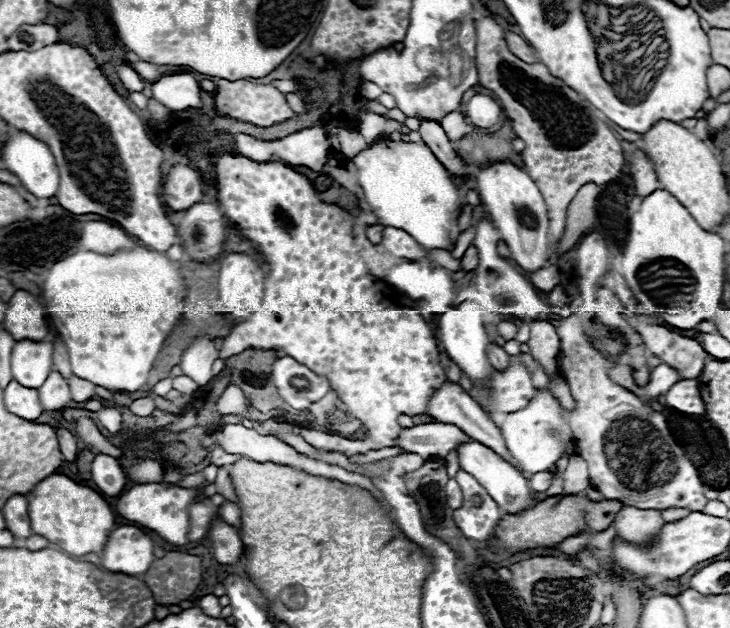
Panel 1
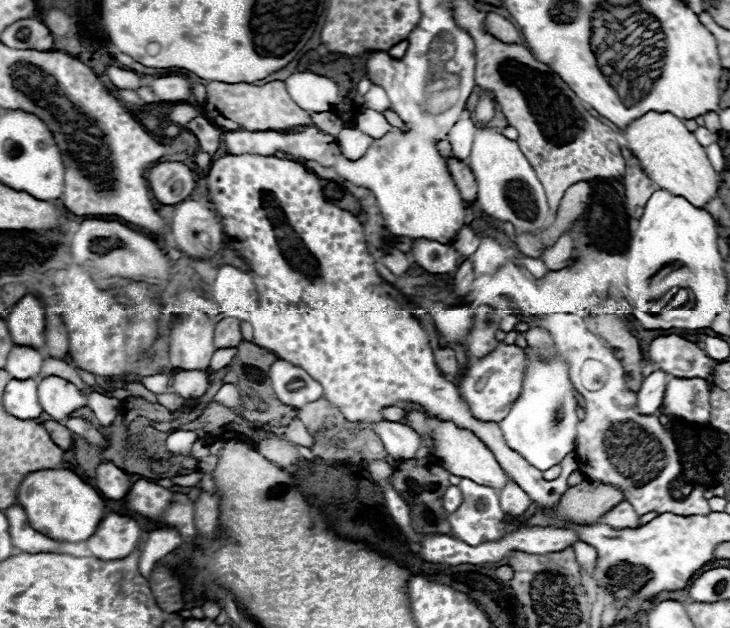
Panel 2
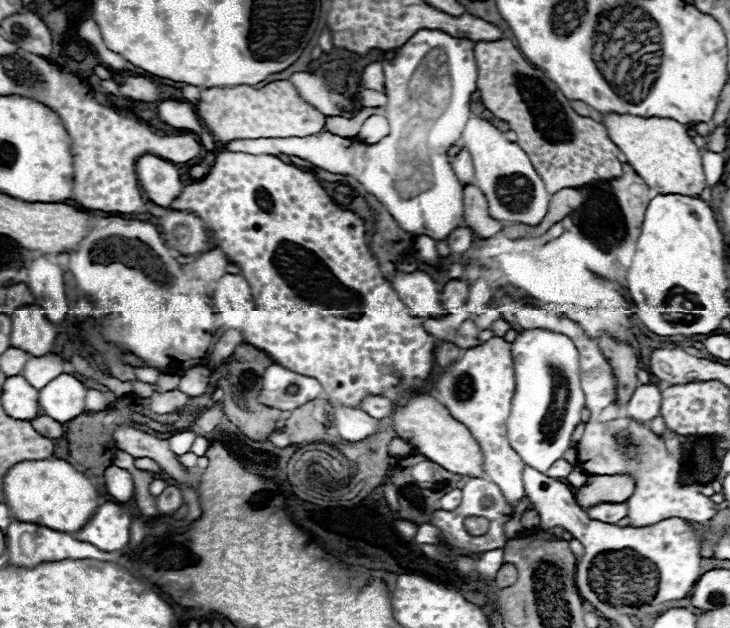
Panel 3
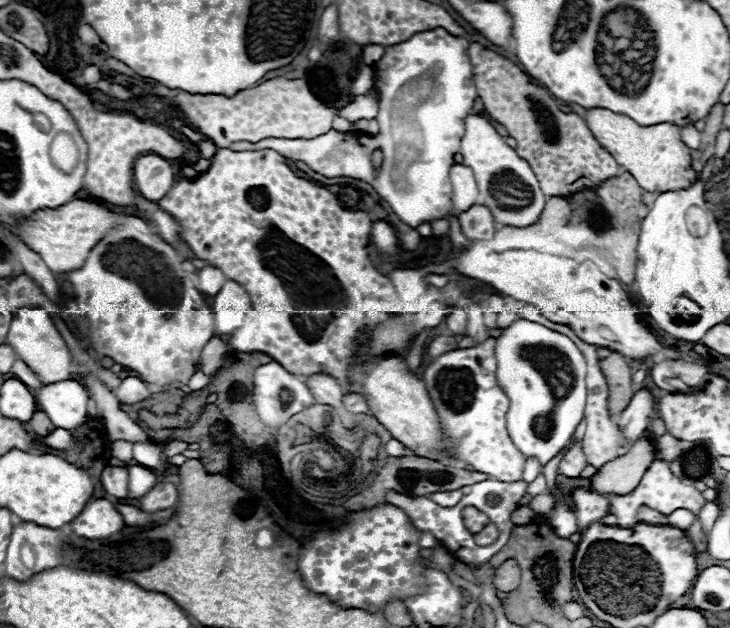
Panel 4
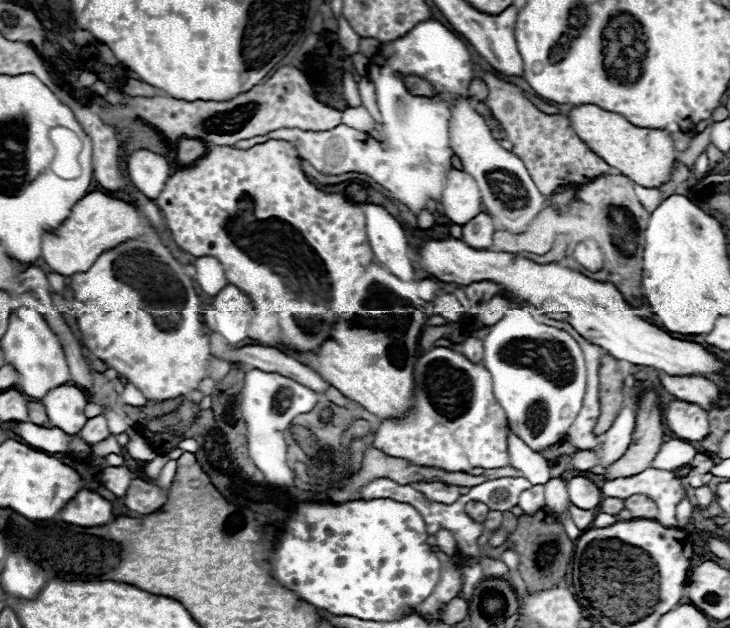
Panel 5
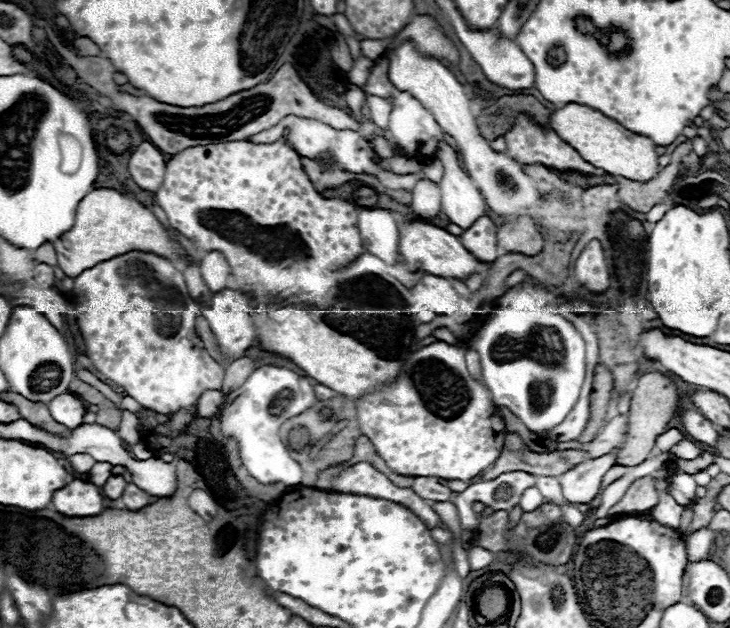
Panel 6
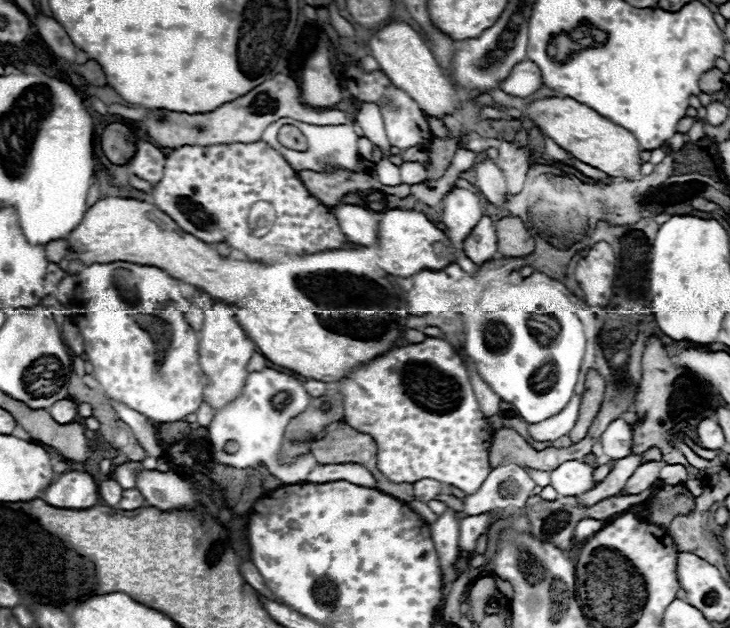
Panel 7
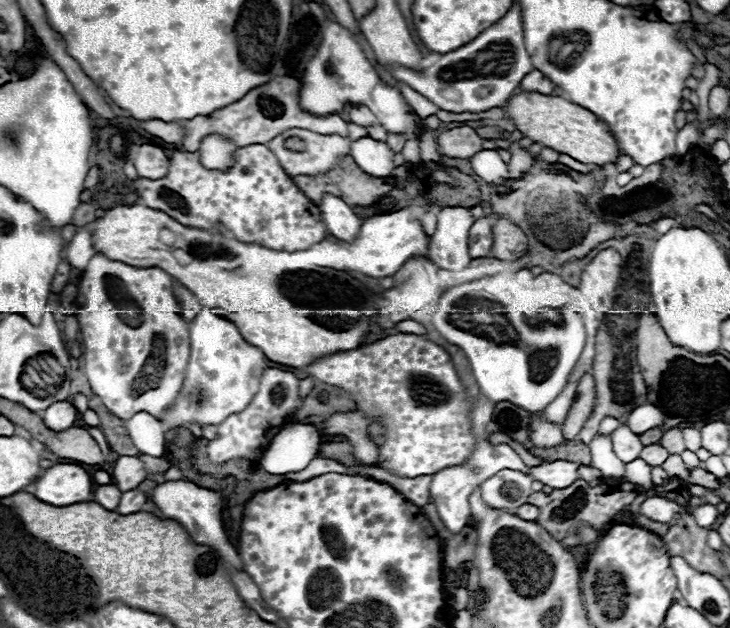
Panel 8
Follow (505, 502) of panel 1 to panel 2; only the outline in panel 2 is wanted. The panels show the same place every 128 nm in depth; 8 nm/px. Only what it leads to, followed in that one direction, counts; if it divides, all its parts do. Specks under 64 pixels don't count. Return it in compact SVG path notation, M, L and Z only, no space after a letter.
M428 418L428 430L434 436L434 444L436 444L436 452L434 456L438 458L440 466L446 468L450 474L456 474L460 478L470 478L478 484L490 486L494 490L502 490L508 484L508 474L500 468L500 464L496 462L494 454L486 448L486 444L474 436L472 432L458 428L454 422L440 422L436 418Z

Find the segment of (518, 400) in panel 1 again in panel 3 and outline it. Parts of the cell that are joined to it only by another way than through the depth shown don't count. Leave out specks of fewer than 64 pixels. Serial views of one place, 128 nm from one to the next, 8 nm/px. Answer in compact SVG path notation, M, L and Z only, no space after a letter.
M490 338L482 346L466 350L464 358L444 368L444 372L434 382L434 394L440 404L448 408L452 418L462 422L472 436L478 440L484 452L484 470L488 480L492 480L504 494L506 502L516 508L524 498L522 484L522 458L510 448L506 438L506 418L510 414L510 402L516 390L514 362L510 354L510 342L504 338Z

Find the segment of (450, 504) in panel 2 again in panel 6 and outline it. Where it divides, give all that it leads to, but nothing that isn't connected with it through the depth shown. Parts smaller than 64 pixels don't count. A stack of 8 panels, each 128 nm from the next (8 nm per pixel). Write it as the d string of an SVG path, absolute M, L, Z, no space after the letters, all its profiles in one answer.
M426 476L414 478L414 492L424 500L434 500L434 502L448 502L452 496L452 490L444 486L440 478L426 478Z

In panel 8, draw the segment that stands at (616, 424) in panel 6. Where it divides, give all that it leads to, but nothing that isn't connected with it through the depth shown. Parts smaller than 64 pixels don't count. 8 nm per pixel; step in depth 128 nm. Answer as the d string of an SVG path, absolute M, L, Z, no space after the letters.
M620 424L612 434L610 434L610 440L612 440L612 450L614 454L624 462L632 462L634 458L638 458L640 450L644 448L640 444L640 438L638 434L634 434L626 424Z

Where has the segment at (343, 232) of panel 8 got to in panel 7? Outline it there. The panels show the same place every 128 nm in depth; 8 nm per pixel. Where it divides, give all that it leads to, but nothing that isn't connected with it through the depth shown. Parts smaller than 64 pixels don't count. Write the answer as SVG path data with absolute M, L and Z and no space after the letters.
M352 204L334 206L342 232L350 242L360 246L374 246L378 242L378 214Z

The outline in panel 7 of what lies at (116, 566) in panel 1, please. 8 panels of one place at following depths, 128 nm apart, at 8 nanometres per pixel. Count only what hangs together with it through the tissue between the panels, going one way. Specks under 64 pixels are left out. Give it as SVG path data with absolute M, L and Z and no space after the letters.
M66 472L60 474L54 486L48 486L44 500L54 508L66 510L86 510L98 504L98 486L94 478L86 472Z

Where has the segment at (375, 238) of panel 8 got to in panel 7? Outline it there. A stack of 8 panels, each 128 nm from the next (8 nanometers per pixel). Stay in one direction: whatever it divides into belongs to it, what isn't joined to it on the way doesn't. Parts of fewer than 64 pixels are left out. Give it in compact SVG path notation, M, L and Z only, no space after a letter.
M388 210L380 220L380 242L376 254L382 258L382 268L388 274L408 278L420 270L444 270L456 260L450 238L436 228L422 212Z

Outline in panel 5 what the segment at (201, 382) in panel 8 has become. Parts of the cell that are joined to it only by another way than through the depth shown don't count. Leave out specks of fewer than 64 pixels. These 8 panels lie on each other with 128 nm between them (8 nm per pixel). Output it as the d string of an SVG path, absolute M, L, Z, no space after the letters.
M228 284L214 296L206 318L210 320L208 326L220 336L224 336L230 346L242 346L248 340L250 314L252 304L248 296L240 288Z

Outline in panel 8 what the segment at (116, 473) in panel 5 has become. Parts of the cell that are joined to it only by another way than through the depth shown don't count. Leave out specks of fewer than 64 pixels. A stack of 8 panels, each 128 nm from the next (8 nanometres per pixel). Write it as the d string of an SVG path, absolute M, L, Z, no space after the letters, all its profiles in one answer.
M116 484L96 486L96 490L94 490L94 502L98 502L106 510L116 510L120 498L122 498L122 492Z

